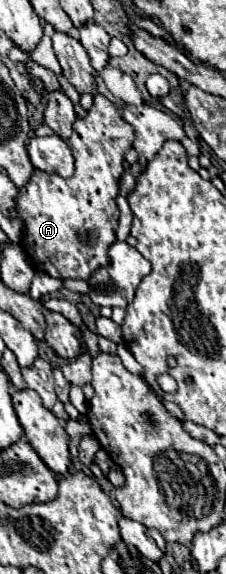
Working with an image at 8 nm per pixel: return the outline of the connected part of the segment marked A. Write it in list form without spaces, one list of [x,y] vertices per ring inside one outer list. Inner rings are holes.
[[[104,95],[94,97],[94,107],[88,111],[84,119],[78,119],[74,123],[74,133],[70,137],[72,141],[72,155],[76,159],[76,171],[72,177],[64,179],[60,175],[50,175],[44,171],[32,173],[32,179],[20,189],[16,197],[16,213],[24,223],[24,235],[22,235],[22,247],[28,257],[28,263],[38,271],[46,273],[54,279],[66,281],[66,279],[82,279],[88,281],[92,273],[100,267],[108,267],[108,249],[116,241],[116,223],[118,223],[118,207],[116,207],[116,195],[118,195],[118,179],[124,173],[124,153],[132,147],[134,141],[134,129],[120,117],[116,105],[112,105]]]

